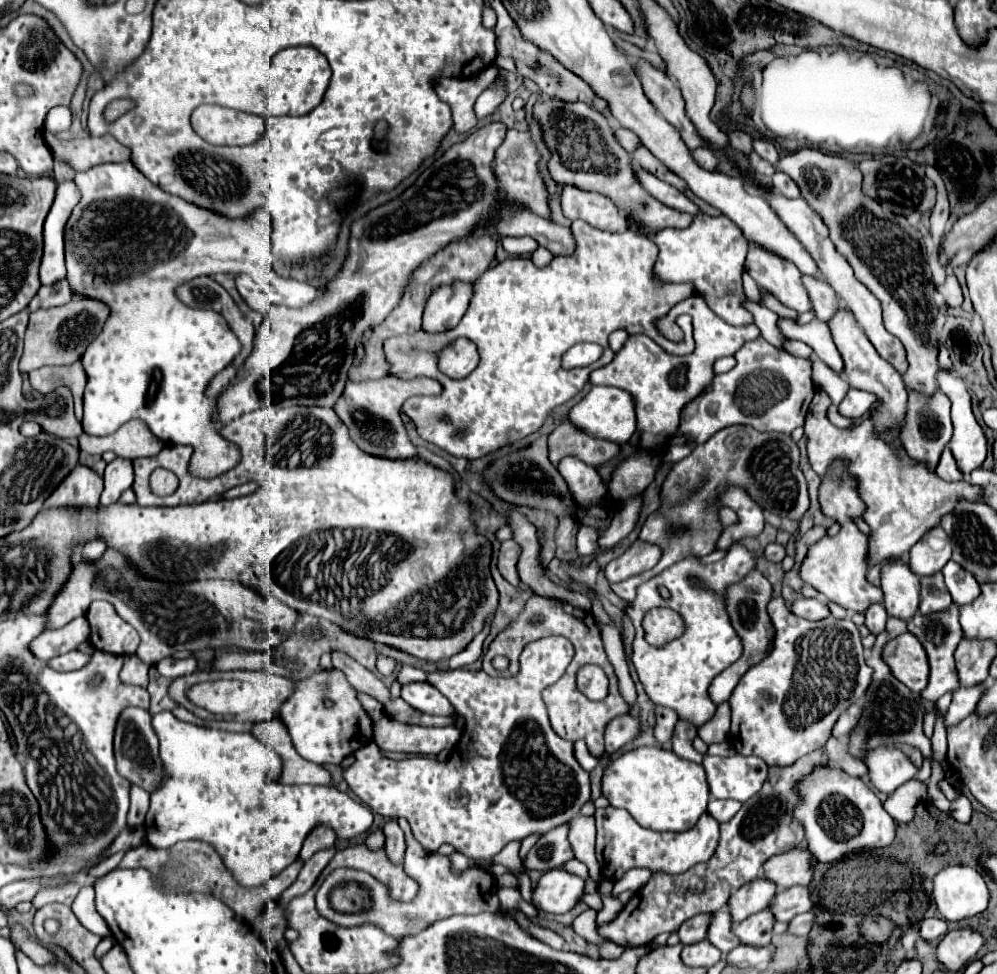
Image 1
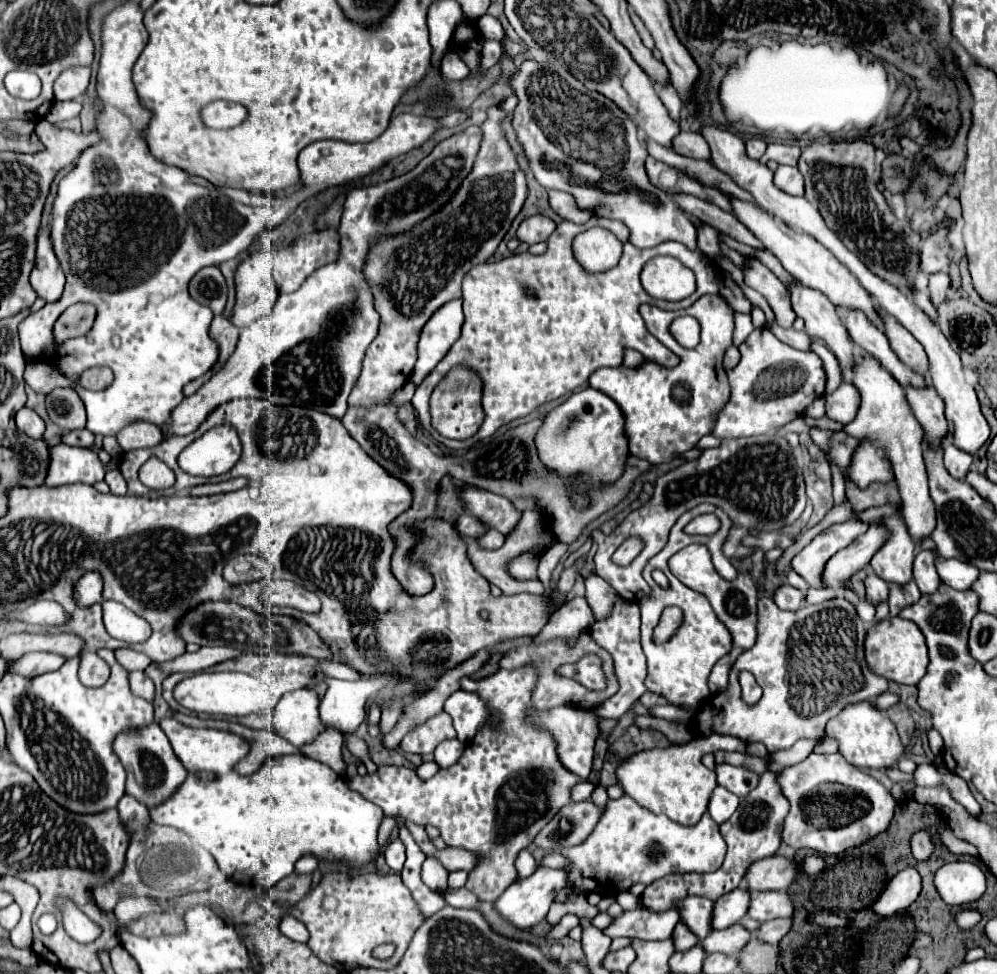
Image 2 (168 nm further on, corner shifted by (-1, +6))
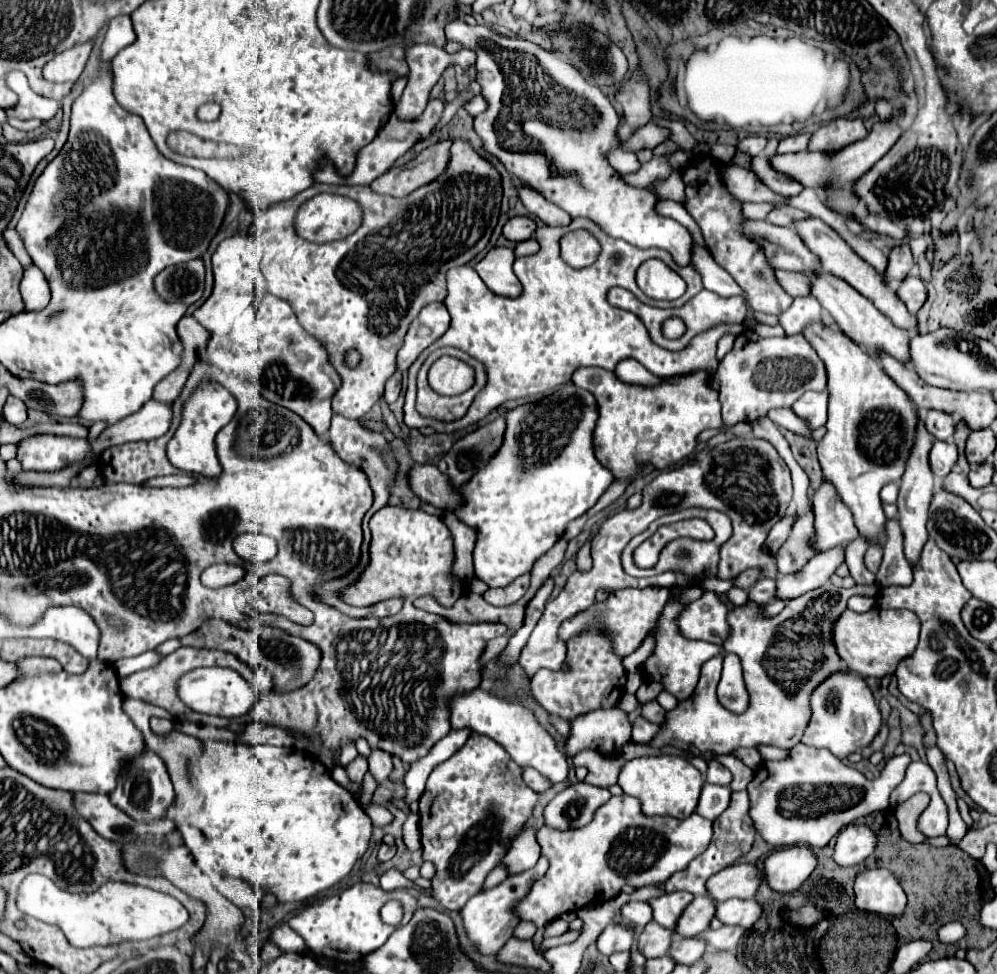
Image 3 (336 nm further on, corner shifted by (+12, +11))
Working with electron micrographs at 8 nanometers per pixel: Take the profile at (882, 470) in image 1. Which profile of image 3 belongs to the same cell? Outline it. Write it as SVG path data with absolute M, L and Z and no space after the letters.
M831 548L827 552L817 554L811 562L805 564L803 570L795 574L781 576L777 580L777 596L779 600L793 600L809 590L815 590L829 582L831 574L837 570L837 566L843 562L843 550Z

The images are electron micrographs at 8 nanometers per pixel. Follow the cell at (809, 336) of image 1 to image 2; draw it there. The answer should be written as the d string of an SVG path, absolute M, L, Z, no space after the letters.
M750 257L748 265L750 265L750 269L744 271L744 283L748 287L752 287L754 291L758 291L760 295L766 297L766 301L772 307L772 311L776 313L776 323L778 325L782 325L784 329L792 329L796 313L794 313L794 309L790 305L790 293L788 293L788 289L760 261L756 261L756 259Z

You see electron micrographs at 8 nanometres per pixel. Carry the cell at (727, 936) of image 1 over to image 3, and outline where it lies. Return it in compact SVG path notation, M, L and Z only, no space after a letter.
M671 892L671 894L663 894L659 898L649 900L651 908L653 908L653 920L657 924L661 924L663 928L673 930L677 918L681 916L681 912L685 910L685 906L693 900L693 894L689 892Z

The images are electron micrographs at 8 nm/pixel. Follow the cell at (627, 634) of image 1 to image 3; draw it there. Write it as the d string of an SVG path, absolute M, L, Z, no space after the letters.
M595 630L583 632L581 636L567 642L567 672L551 672L539 670L531 682L531 694L537 706L541 706L547 714L559 716L563 720L573 720L579 714L617 706L625 682L627 672L621 664L621 658L613 654L609 640Z

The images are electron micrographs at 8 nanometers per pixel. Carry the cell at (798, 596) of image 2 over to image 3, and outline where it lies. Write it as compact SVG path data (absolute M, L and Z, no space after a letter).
M759 578L755 586L749 590L749 600L753 600L759 606L765 606L775 598L775 580L771 578Z

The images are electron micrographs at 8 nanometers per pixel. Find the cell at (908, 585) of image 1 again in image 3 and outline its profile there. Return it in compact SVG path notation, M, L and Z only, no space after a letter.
M819 320L807 326L803 334L825 362L829 376L827 434L817 444L823 476L833 482L837 494L849 504L859 532L873 542L883 542L887 518L883 514L879 490L889 482L899 482L905 472L905 460L909 458L917 432L917 408L883 372L881 364L837 328L823 326Z

